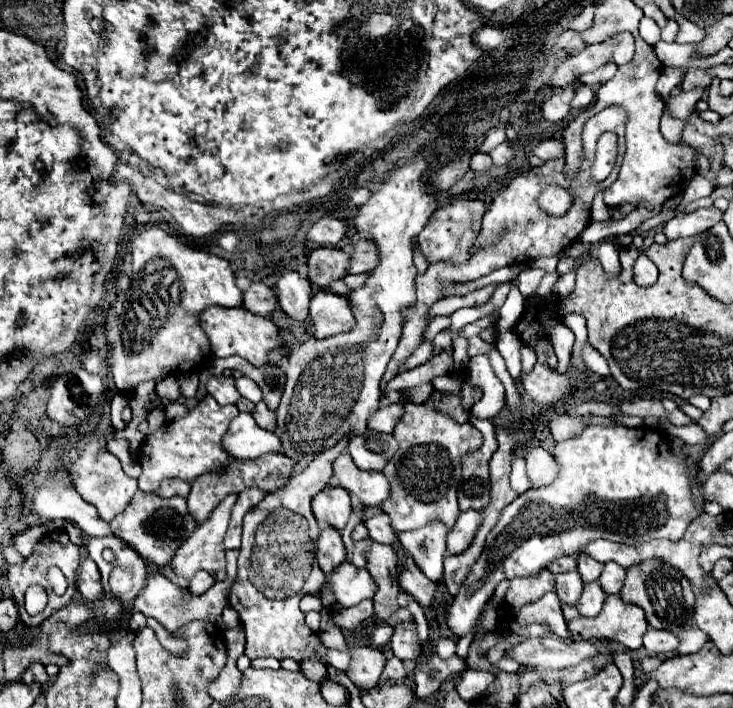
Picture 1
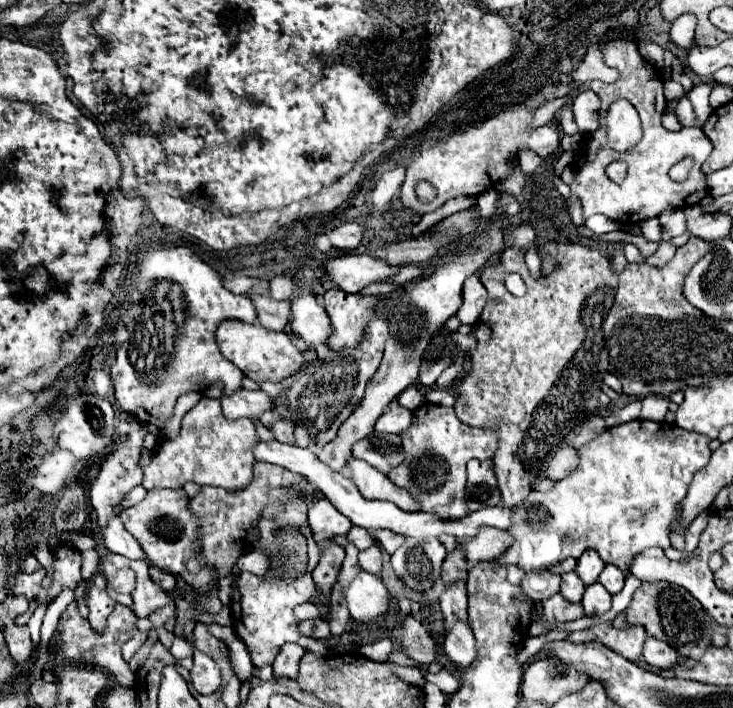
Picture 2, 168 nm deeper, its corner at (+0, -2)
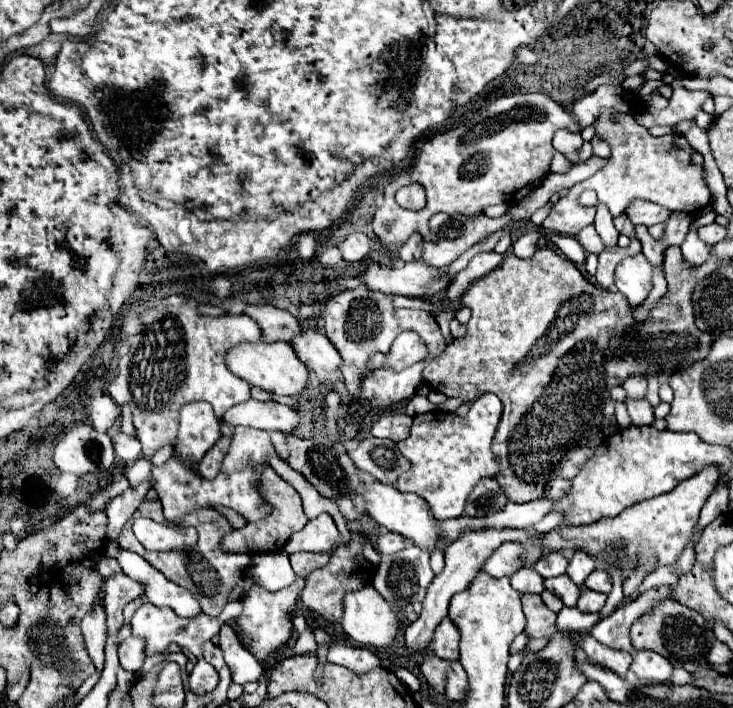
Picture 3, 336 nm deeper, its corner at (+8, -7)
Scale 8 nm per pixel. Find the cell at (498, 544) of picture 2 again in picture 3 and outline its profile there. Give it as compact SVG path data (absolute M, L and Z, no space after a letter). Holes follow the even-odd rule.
M503 542L483 564L483 572L491 574L493 578L511 576L521 568L521 544L519 542Z

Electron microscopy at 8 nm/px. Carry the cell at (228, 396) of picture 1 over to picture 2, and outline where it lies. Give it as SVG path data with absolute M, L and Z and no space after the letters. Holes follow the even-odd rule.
M241 389L233 397L223 397L221 405L223 405L223 415L227 419L241 419L241 417L261 419L265 411L275 409L275 399L271 399L261 389L259 391Z

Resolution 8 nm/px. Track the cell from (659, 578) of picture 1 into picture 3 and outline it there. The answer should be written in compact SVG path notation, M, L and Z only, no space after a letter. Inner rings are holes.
M673 598L659 600L647 614L637 618L631 626L631 642L635 650L653 650L667 658L675 668L685 668L687 672L695 672L695 668L707 662L707 652L713 644L713 624L695 610L681 606Z

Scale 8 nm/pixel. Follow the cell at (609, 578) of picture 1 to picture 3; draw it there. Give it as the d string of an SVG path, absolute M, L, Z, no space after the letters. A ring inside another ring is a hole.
M593 570L589 574L589 578L585 580L585 586L589 590L595 590L595 592L603 592L603 594L609 594L611 592L611 582L609 582L609 574L605 574L603 570Z

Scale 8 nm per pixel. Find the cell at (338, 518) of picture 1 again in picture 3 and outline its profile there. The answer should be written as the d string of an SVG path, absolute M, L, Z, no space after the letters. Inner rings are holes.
M319 514L317 518L309 520L307 526L295 532L287 544L285 552L327 552L339 544L339 530L329 514Z

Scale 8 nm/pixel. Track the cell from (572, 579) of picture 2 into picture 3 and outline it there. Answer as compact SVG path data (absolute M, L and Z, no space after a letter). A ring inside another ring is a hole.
M567 574L557 576L557 578L547 578L545 588L549 592L553 592L557 598L561 598L565 606L575 606L579 592L581 592L581 588L577 588L575 582L571 582L571 578Z

